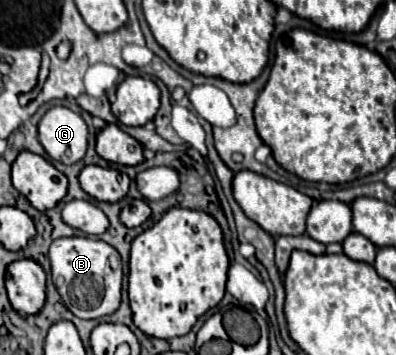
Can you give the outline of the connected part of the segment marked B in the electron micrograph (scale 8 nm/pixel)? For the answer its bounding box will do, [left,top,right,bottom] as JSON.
[49,236,123,318]

